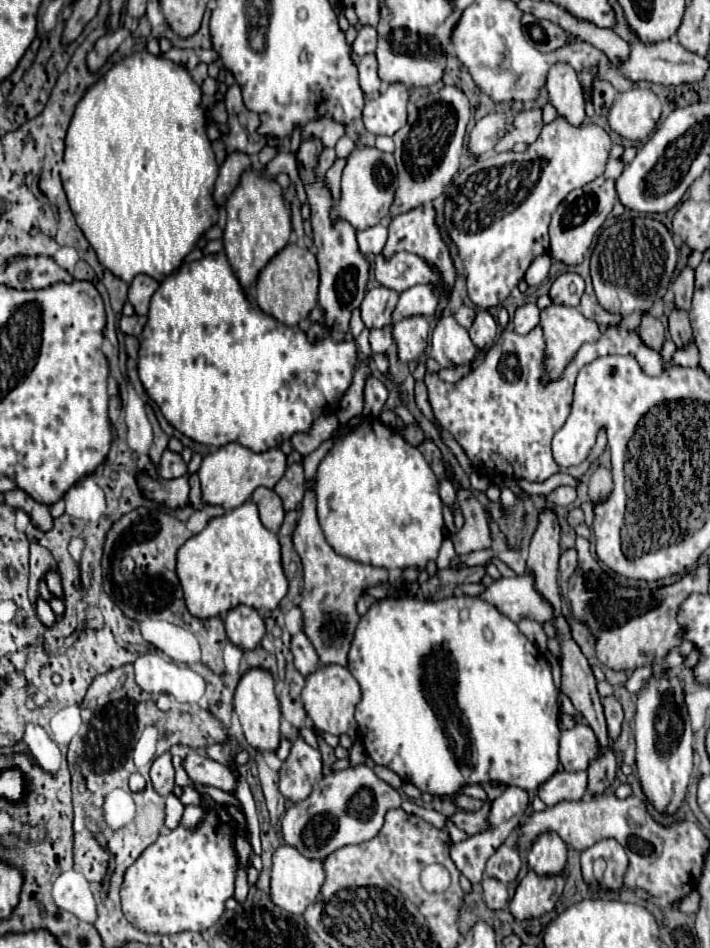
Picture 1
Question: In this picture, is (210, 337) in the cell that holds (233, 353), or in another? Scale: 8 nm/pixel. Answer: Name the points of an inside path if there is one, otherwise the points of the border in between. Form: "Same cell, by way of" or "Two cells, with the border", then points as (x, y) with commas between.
Same cell, by way of (220, 349)

